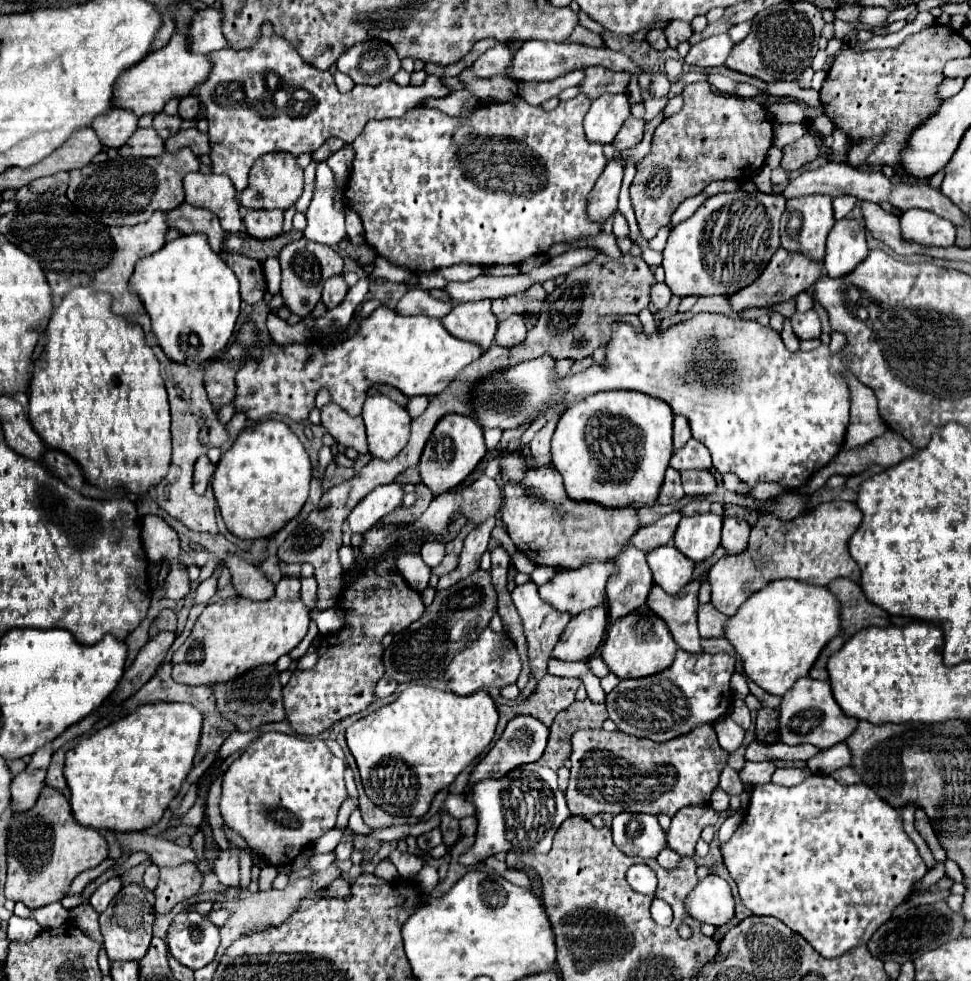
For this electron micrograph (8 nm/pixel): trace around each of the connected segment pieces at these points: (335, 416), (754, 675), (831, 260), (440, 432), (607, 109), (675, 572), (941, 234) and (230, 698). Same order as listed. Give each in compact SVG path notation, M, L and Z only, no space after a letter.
M333 401L321 409L321 425L345 447L353 447L357 453L367 453L365 425L361 415L353 417Z
M797 579L773 581L753 593L727 627L727 639L741 655L745 673L773 695L785 695L797 679L805 677L821 649L839 635L843 635L843 627L837 597L833 597L829 587L817 587Z
M857 219L835 221L827 237L825 253L825 273L833 277L847 275L857 267L869 253L865 227Z
M449 413L439 419L437 427L433 429L431 437L425 443L421 463L419 463L421 479L435 495L441 495L447 489L453 489L459 483L463 483L467 479L467 475L483 459L485 453L487 453L487 447L483 441L483 429L467 415L463 417L457 413Z
M605 93L597 97L583 121L587 139L611 143L629 115L629 101L625 93Z
M667 543L647 553L647 563L653 573L653 581L661 585L669 595L679 593L691 581L695 563L687 559L675 545Z
M909 209L901 215L901 233L907 241L949 247L955 243L955 225L925 209Z
M261 665L237 675L229 683L211 685L217 711L221 713L221 717L229 719L239 731L251 731L257 729L261 723L281 721L285 717L281 689L283 685L279 681L279 671L275 669L275 665Z

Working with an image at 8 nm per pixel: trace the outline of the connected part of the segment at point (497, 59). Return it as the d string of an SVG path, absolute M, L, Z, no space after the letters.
M495 45L487 49L483 55L479 55L479 59L473 63L473 69L477 77L493 77L493 75L509 77L511 61L513 55L507 49L507 45Z

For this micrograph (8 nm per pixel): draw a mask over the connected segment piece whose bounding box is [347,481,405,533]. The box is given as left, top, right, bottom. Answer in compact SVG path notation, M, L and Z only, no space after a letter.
M389 483L375 487L363 501L355 505L355 509L349 513L347 521L353 533L365 533L369 531L379 519L395 511L403 505L403 485L401 483Z

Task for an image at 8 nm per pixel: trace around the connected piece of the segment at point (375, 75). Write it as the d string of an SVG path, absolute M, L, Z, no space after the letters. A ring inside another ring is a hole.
M367 39L347 49L339 57L337 69L359 85L377 85L391 79L401 69L401 59L391 43Z

